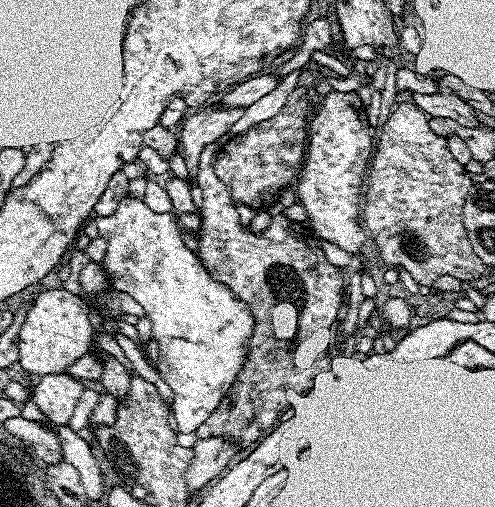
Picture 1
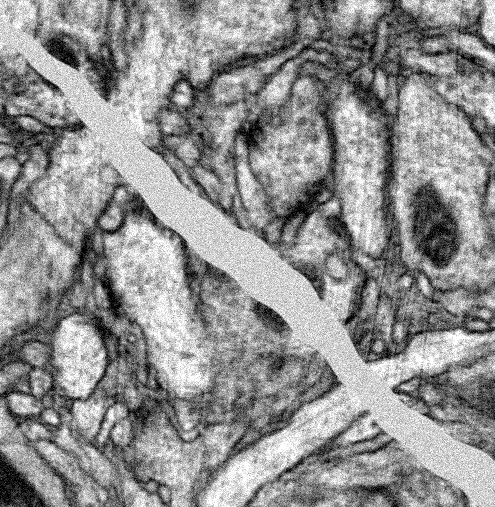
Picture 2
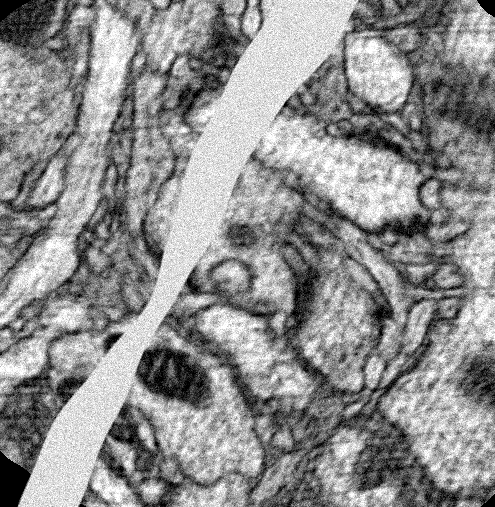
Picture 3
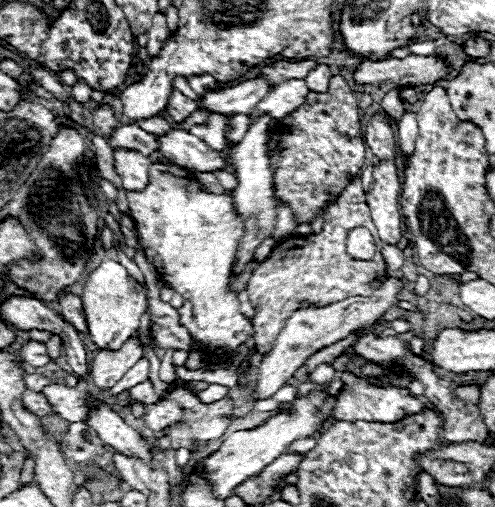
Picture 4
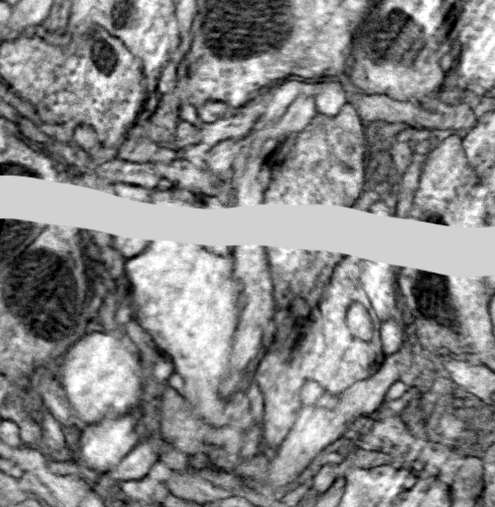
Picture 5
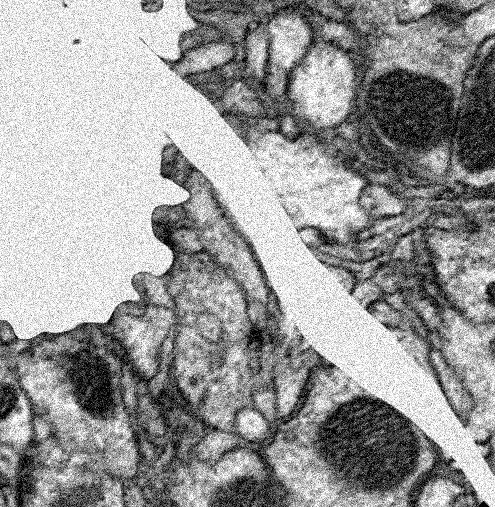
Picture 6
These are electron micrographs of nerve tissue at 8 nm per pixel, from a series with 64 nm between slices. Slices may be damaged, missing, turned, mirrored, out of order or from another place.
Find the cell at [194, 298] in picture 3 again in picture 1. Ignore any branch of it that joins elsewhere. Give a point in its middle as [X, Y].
[338, 259]

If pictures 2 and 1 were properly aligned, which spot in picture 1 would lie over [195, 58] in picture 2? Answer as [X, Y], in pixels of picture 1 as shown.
[198, 80]

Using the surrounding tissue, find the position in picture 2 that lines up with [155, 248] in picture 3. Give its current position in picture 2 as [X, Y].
[357, 300]

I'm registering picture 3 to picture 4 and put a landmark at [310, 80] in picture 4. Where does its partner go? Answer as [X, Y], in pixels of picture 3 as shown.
[382, 368]

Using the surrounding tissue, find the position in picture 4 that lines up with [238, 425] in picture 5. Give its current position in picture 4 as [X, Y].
[230, 332]

